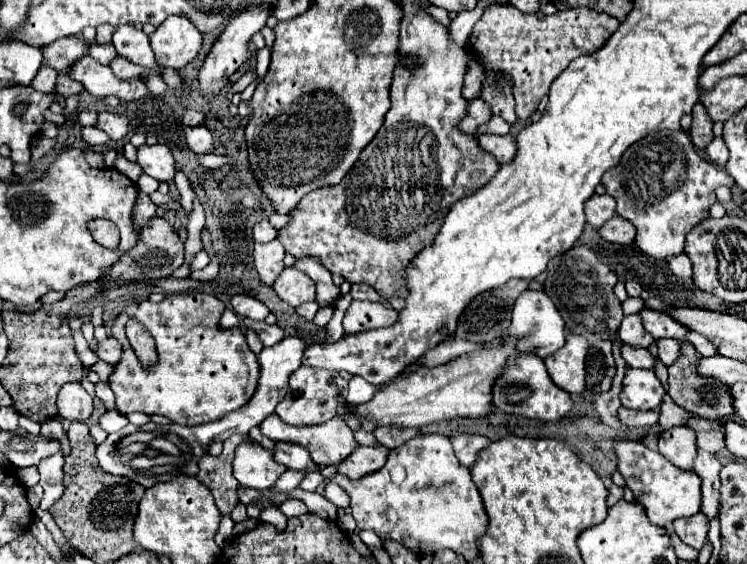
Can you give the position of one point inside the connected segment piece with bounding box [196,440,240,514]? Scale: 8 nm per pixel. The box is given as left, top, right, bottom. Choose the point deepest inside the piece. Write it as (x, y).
(215, 472)

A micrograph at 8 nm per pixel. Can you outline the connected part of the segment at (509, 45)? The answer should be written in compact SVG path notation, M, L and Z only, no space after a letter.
M510 4L488 6L482 18L476 22L468 48L478 52L488 68L510 74L514 80L514 98L516 98L516 116L520 120L530 118L538 108L542 96L548 94L554 78L578 56L592 54L600 50L606 40L616 32L618 20L596 12L592 8L568 8L552 16L546 14L524 14Z

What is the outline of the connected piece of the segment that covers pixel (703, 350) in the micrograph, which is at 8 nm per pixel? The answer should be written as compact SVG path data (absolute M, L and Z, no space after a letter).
M688 334L684 340L692 342L692 346L702 354L702 356L716 356L716 346L712 346L712 342L708 342L708 338L702 338L702 334Z

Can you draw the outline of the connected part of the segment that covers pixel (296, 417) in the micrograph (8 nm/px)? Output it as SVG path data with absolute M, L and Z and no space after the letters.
M300 366L296 374L290 378L290 388L280 406L276 406L278 416L292 424L292 426L310 426L310 424L324 424L336 416L340 404L346 402L348 396L348 382L336 370L320 370Z

